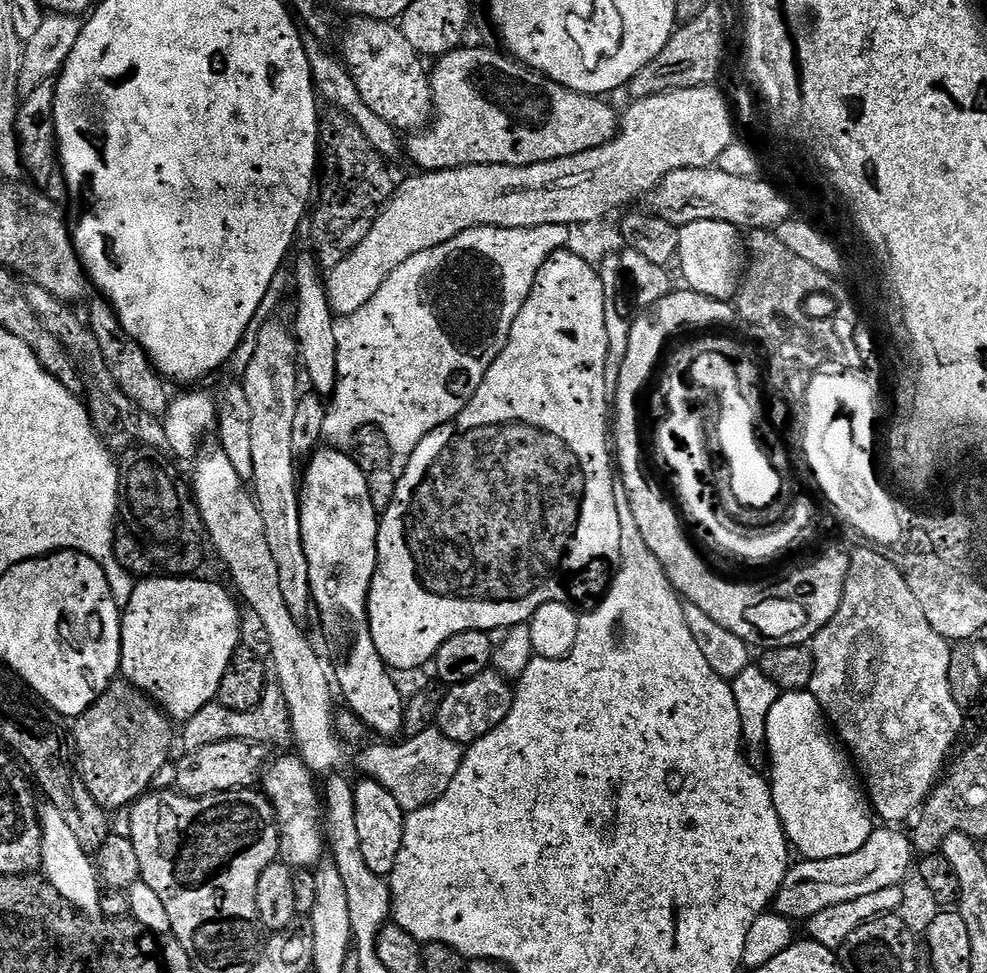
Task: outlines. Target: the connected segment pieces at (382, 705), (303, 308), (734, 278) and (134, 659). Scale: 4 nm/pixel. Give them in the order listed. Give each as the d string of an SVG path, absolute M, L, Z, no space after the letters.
M331 446L321 447L319 450L312 453L310 459L307 461L308 469L303 469L302 483L300 487L300 533L302 534L302 546L304 547L304 554L306 562L308 563L308 582L310 590L312 591L312 603L315 611L320 611L320 620L324 623L324 632L330 639L336 643L336 668L334 664L334 684L340 692L344 695L347 711L354 713L360 721L364 724L365 729L369 733L377 732L377 737L380 738L396 738L399 737L403 730L403 718L405 708L405 697L400 697L400 688L392 681L393 673L390 671L387 664L385 664L382 654L378 654L378 650L374 646L374 638L370 634L370 626L368 625L368 595L370 594L370 586L372 579L376 573L376 547L378 546L378 534L380 533L380 516L377 513L374 502L370 502L370 486L368 485L368 473L363 472L356 461L347 451L333 448Z
M305 250L296 260L296 280L294 276L296 322L291 324L290 331L296 339L299 367L312 383L311 391L321 398L328 398L331 397L338 382L338 338L336 337L337 317L328 301L324 282L325 277L316 262L315 255Z
M690 222L680 228L678 265L691 291L712 300L731 301L740 290L748 267L748 250L741 229L726 222Z
M167 574L141 579L133 587L130 602L123 605L120 618L119 675L139 692L149 696L176 722L188 720L198 714L202 706L216 700L222 674L226 674L230 658L234 658L236 649L242 644L240 612L236 609L237 601L233 593L228 593L222 585L215 584L212 580L200 579Z

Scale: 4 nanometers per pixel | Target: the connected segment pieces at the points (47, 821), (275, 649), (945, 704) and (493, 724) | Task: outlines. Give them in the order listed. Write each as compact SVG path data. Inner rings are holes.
M45 803L39 809L39 813L40 829L42 830L42 875L44 879L49 880L54 886L54 890L58 894L62 894L62 898L66 898L66 902L70 902L76 907L77 912L88 918L99 917L102 881L96 871L93 857L84 849L82 842L78 842L78 838L74 838L70 826L66 826L62 814L58 814L54 805Z
M213 450L209 456L201 455L195 461L196 473L190 479L190 488L200 517L204 523L207 539L216 547L222 563L228 567L232 580L236 583L235 591L240 591L239 599L252 607L255 619L266 628L270 644L270 668L274 673L275 683L286 698L292 723L292 740L300 743L298 755L313 774L320 772L335 773L344 752L342 741L336 730L336 712L332 708L334 684L330 679L330 668L324 665L322 657L316 653L314 645L303 632L301 621L290 614L286 600L282 598L278 586L278 570L274 558L270 555L270 545L266 542L266 530L262 527L260 506L253 493L246 489L246 481L238 478L234 462L226 454Z
M864 546L850 555L850 570L846 574L846 586L842 594L842 602L838 606L838 614L834 614L834 618L830 618L830 622L826 626L822 626L820 633L811 640L810 647L814 654L814 678L810 689L812 697L819 702L820 709L824 711L827 723L834 729L839 743L847 749L851 759L858 765L858 775L866 789L873 813L879 819L881 816L884 819L881 821L888 826L900 826L903 820L910 819L909 821L911 821L941 779L942 773L953 755L952 747L955 746L956 739L959 738L960 731L964 728L965 709L960 708L958 702L954 702L954 694L950 694L952 648L949 641L939 636L934 630L934 626L930 626L930 622L926 622L926 614L922 614L922 606L918 606L918 598L914 598L910 586L906 586L906 578L902 578L898 566L894 566L894 562L882 558L882 554L875 552L871 546Z
M495 670L478 674L478 678L470 678L470 682L451 685L442 698L435 727L446 734L446 738L462 746L473 744L480 737L493 732L506 718L506 714L510 714L513 695L513 685Z

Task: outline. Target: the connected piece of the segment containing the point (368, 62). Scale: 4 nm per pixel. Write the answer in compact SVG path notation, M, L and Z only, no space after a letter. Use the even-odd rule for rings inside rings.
M356 18L351 21L348 33L340 48L344 67L354 78L362 102L382 118L390 127L401 133L415 133L431 121L432 81L429 69L424 69L425 61L419 52L406 42L406 34L395 23L386 20L365 20Z

